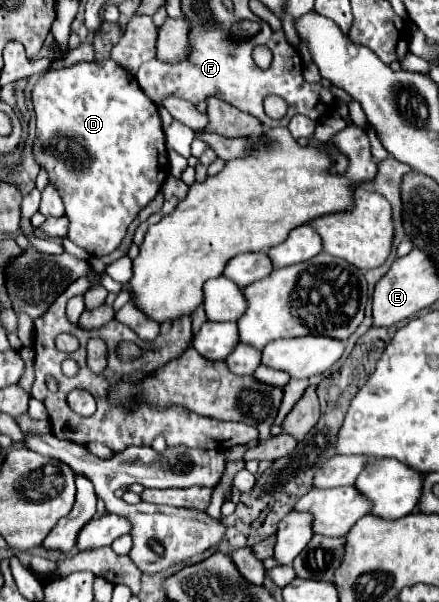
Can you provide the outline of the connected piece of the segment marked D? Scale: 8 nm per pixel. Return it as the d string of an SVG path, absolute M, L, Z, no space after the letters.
M113 59L81 61L71 67L47 69L31 91L31 103L37 115L33 157L39 167L49 173L49 183L57 187L65 203L69 217L67 237L91 257L109 255L119 247L139 211L159 193L169 173L165 133L155 103Z

